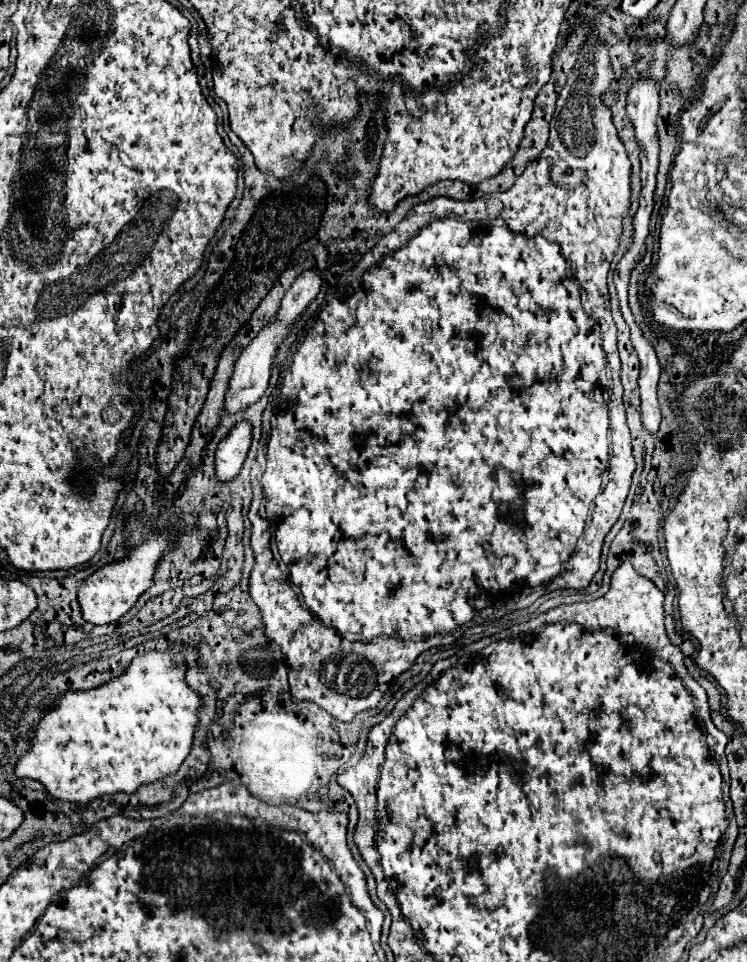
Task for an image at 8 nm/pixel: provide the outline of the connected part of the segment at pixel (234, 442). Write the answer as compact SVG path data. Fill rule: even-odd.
M248 421L236 423L228 433L228 437L220 441L214 457L216 479L220 483L230 483L240 473L250 443L252 443L252 425Z

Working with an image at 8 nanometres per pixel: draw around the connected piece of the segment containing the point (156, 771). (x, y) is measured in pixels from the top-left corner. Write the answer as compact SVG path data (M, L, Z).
M150 651L136 657L124 675L98 689L82 691L90 689L90 685L96 687L100 669L108 667L110 673L114 663L116 657L110 657L110 661L78 663L64 673L58 673L58 667L50 667L50 679L46 681L48 699L56 701L56 705L48 711L42 699L30 701L24 727L28 731L36 729L30 751L16 765L18 777L38 779L56 799L88 803L118 791L134 793L142 783L176 773L190 753L200 707L200 695L184 683L184 657L180 653Z

